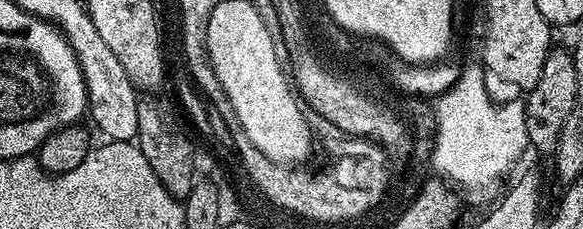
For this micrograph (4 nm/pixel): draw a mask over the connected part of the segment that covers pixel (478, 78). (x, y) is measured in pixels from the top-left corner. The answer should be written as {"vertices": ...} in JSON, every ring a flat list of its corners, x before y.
{"vertices":[[466,65,458,82,436,99,435,113,436,135,431,159,434,171,442,179,450,178,445,179,450,183,458,182,473,198,496,195,501,177,529,146,524,101,494,102,485,87,485,67]]}

